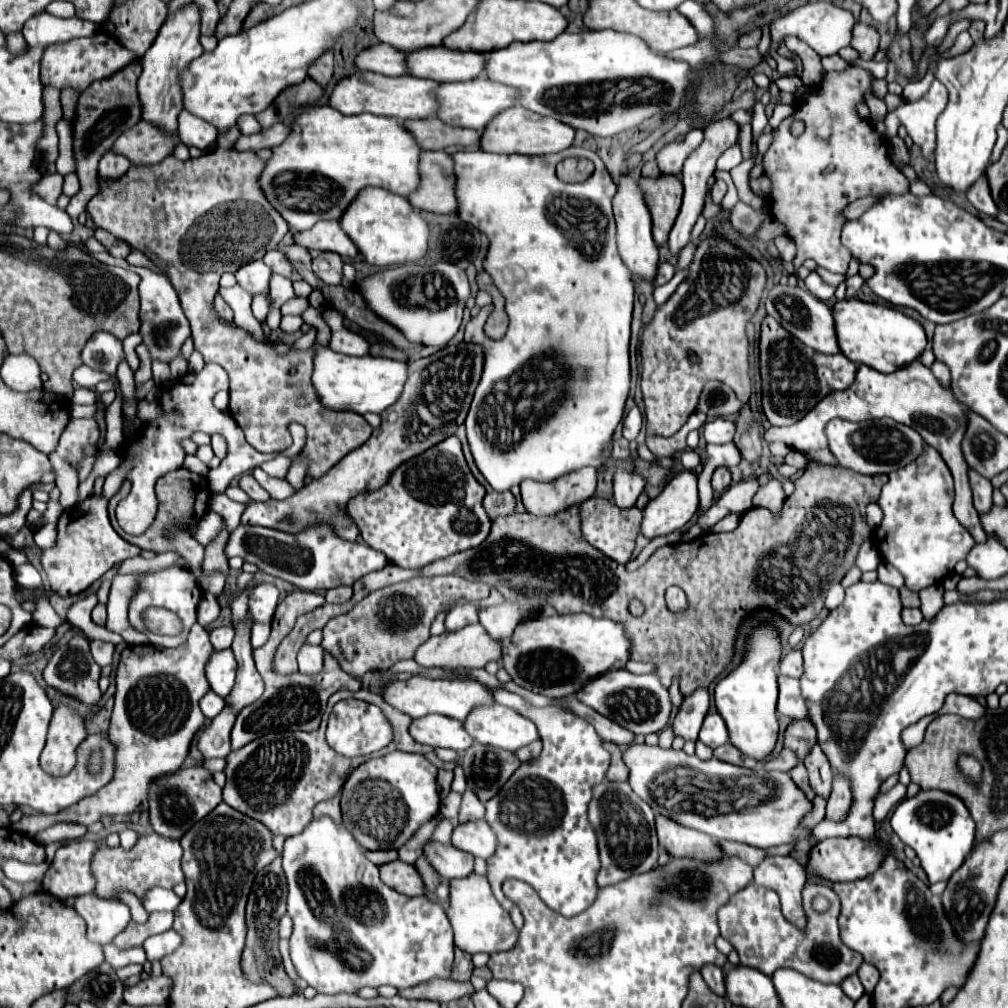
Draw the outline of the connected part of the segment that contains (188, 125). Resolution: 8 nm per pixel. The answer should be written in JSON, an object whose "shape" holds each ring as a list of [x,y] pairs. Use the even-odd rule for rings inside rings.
{"shape":[[[186,109],[178,115],[178,133],[184,145],[198,149],[206,149],[216,139],[214,127],[204,119],[188,113]]]}

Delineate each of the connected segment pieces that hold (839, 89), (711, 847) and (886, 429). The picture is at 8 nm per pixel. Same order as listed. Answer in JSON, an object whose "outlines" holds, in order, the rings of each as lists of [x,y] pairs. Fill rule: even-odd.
{"outlines":[[[[850,67],[842,73],[828,73],[826,81],[800,103],[798,111],[778,125],[774,143],[770,145],[770,149],[764,155],[764,173],[770,175],[772,187],[774,187],[772,199],[770,199],[772,215],[788,227],[790,237],[806,235],[800,241],[800,245],[802,245],[800,257],[802,259],[814,259],[820,267],[824,267],[832,273],[840,273],[840,275],[846,275],[846,271],[848,271],[850,253],[840,243],[840,231],[842,231],[842,223],[846,219],[842,219],[838,213],[848,203],[852,203],[860,197],[866,197],[866,195],[882,195],[882,191],[894,191],[894,193],[908,191],[908,179],[890,163],[888,145],[884,143],[884,139],[876,135],[870,121],[860,119],[856,113],[856,105],[862,101],[864,91],[870,89],[870,77],[872,77],[872,73],[862,67]],[[796,119],[804,121],[804,125],[806,125],[804,133],[798,137],[794,137],[790,133],[790,125]]],[[[656,817],[656,827],[660,845],[670,855],[690,855],[692,859],[718,859],[718,855],[724,855],[712,837],[682,827],[672,819]]],[[[834,419],[826,427],[826,435],[830,451],[834,453],[838,463],[862,475],[882,475],[882,473],[888,475],[916,461],[924,453],[924,439],[912,427],[906,427],[892,419],[874,419],[864,423]]]]}

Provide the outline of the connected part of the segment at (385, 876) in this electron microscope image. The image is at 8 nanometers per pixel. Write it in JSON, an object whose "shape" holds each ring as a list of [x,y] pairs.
{"shape":[[[402,861],[386,863],[380,867],[380,877],[388,887],[392,887],[402,895],[408,895],[408,897],[424,895],[424,881],[414,865],[408,865]]]}

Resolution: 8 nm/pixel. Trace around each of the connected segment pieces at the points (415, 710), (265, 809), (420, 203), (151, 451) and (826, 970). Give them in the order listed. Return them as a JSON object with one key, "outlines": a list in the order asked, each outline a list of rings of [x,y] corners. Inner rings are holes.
{"outlines":[[[[418,675],[408,681],[386,683],[382,697],[386,699],[386,703],[390,703],[392,707],[410,715],[412,719],[418,719],[418,717],[424,717],[430,713],[440,713],[440,715],[464,721],[476,707],[494,705],[492,691],[476,679],[428,679],[428,677]]],[[[328,713],[322,719],[322,725],[314,733],[306,731],[284,731],[282,735],[264,735],[246,747],[232,751],[226,757],[226,785],[222,791],[224,803],[250,815],[252,819],[262,821],[274,835],[282,833],[286,837],[296,835],[312,819],[312,809],[316,803],[334,797],[350,773],[364,761],[384,755],[384,751],[360,755],[360,757],[342,757],[338,755],[324,737]]],[[[422,151],[422,187],[410,195],[412,207],[432,213],[458,213],[454,159],[446,151]]],[[[206,363],[198,375],[182,375],[176,381],[172,381],[172,385],[162,387],[160,417],[144,423],[142,429],[138,431],[138,435],[134,437],[134,441],[124,447],[124,459],[130,461],[130,471],[126,473],[126,479],[132,483],[132,489],[130,489],[128,497],[124,497],[118,503],[116,519],[126,533],[140,535],[142,531],[146,531],[146,527],[150,527],[150,523],[154,521],[154,515],[156,515],[156,507],[158,507],[158,501],[154,495],[154,485],[156,485],[158,477],[182,467],[186,451],[180,443],[184,439],[190,439],[194,433],[198,433],[198,431],[208,433],[208,435],[220,433],[228,441],[228,457],[222,461],[222,465],[211,469],[207,475],[209,488],[216,494],[224,493],[230,487],[230,481],[234,477],[240,477],[240,475],[256,469],[260,463],[270,461],[274,457],[274,453],[264,455],[264,453],[256,451],[246,441],[246,437],[244,437],[242,429],[236,425],[236,421],[212,405],[212,397],[216,395],[216,391],[221,390],[229,390],[229,378],[226,371],[216,363]]],[[[810,877],[802,889],[802,905],[806,913],[806,927],[798,929],[782,915],[780,897],[776,891],[750,883],[748,887],[732,895],[730,903],[726,903],[718,911],[720,933],[726,941],[734,945],[734,949],[740,955],[740,963],[746,967],[754,967],[766,975],[772,975],[776,969],[794,969],[822,983],[842,983],[848,975],[858,971],[864,959],[860,953],[848,949],[842,943],[838,927],[838,915],[840,915],[838,895],[832,891],[832,885],[828,881]],[[812,895],[828,897],[830,909],[822,915],[814,913],[810,909]]]]}

